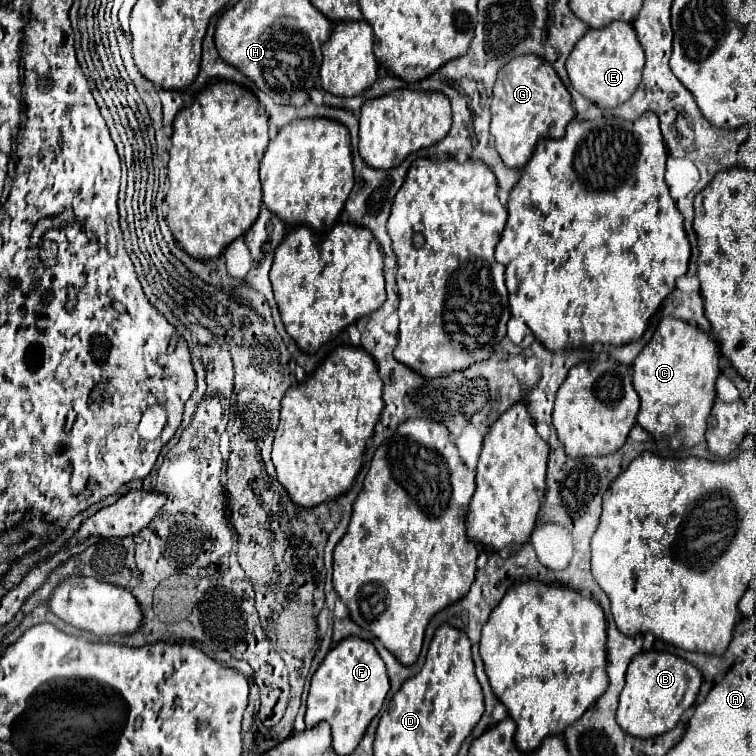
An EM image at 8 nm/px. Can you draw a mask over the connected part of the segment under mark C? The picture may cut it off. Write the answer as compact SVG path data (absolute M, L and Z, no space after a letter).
M663 317L653 339L643 347L633 363L633 387L639 393L641 407L637 423L655 439L665 439L673 449L687 449L705 439L707 417L715 403L715 379L719 375L719 347L699 327L693 327L675 317Z

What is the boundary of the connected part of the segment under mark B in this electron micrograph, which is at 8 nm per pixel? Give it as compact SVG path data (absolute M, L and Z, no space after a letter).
M645 651L633 657L627 669L627 683L619 699L617 723L633 737L655 737L677 725L683 711L689 709L701 687L701 671L689 661L667 651Z

